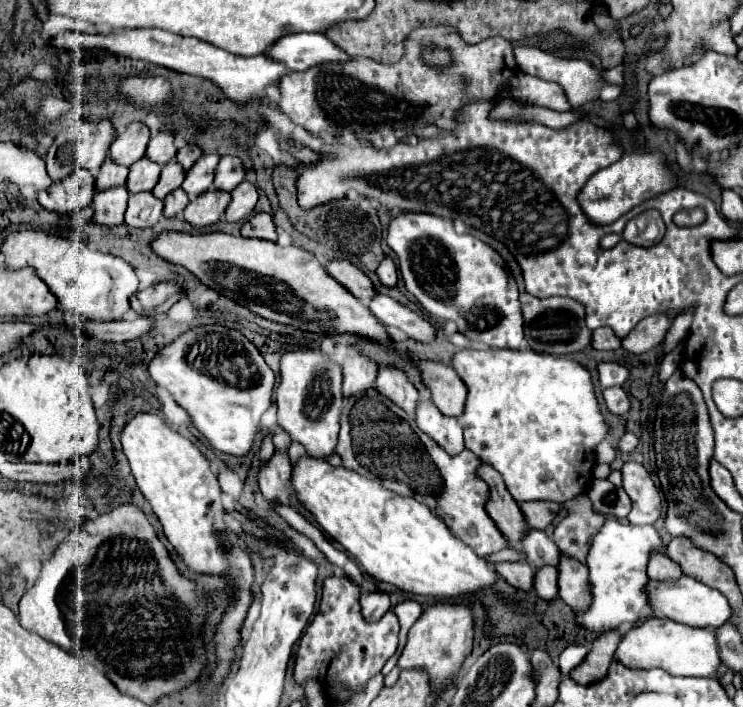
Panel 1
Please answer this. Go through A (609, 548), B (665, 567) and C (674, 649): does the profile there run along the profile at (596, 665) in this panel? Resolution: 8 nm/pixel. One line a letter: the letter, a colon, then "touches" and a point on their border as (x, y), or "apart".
A: touches (609, 629)
B: apart
C: touches (617, 645)

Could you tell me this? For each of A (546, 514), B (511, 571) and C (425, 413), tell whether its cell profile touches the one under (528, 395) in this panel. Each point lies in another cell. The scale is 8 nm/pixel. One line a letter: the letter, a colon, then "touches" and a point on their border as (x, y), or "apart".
A: touches (542, 500)
B: apart
C: touches (462, 431)

